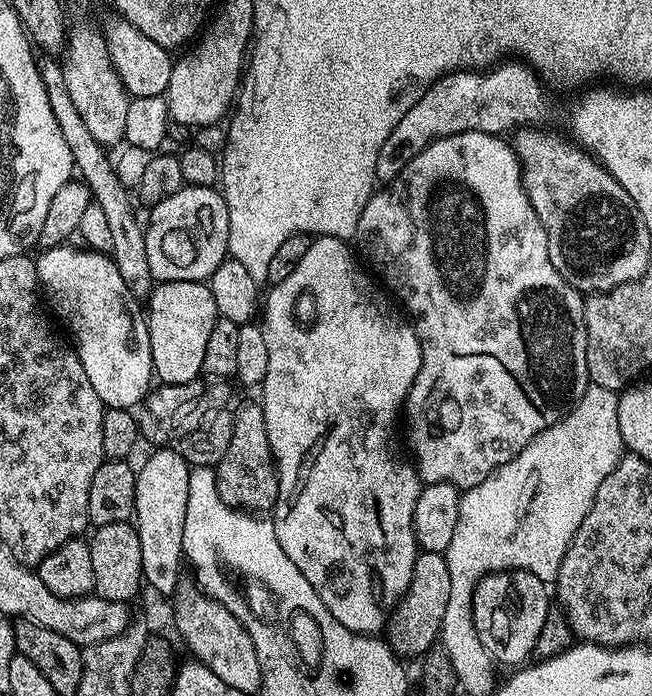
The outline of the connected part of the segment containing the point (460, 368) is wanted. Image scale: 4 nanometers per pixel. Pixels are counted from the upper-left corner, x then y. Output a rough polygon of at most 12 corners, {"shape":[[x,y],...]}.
{"shape":[[443,136],[355,247],[408,307],[424,484],[590,383],[585,297],[507,139]]}

